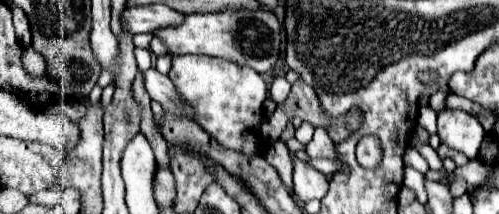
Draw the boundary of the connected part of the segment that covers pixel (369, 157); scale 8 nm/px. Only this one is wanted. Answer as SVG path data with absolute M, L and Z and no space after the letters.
M364 136L356 146L356 158L364 168L376 168L382 158L380 142L374 136Z

